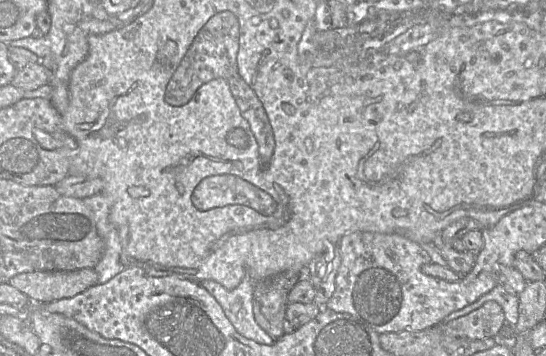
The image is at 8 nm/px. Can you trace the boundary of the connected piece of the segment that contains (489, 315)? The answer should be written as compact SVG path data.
M488 301L470 314L448 323L440 323L438 326L441 326L448 337L482 340L497 335L504 322L501 306L497 302Z

